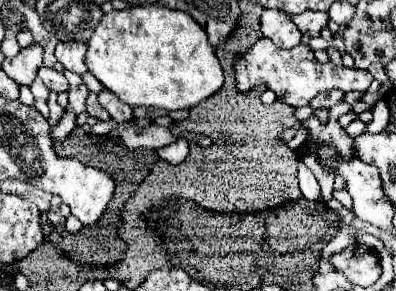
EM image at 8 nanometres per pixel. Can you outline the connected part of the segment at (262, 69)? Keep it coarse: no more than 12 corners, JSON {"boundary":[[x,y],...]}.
{"boundary":[[261,37],[235,63],[239,91],[265,83],[305,107],[321,91],[367,91],[363,69],[317,63],[309,45]]}

